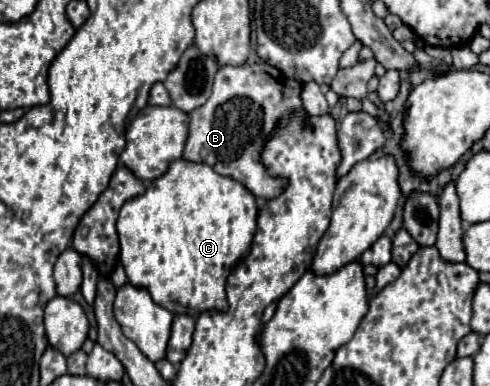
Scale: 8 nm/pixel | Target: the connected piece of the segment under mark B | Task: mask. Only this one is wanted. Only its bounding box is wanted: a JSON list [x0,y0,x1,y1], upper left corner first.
[182,62,302,200]

